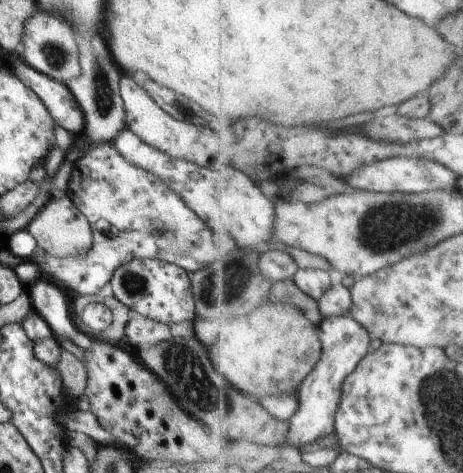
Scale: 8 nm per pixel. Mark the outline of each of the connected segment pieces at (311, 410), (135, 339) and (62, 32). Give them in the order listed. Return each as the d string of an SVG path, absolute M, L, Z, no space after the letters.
M350 314L343 316L333 316L333 318L324 318L319 326L319 340L321 340L321 360L314 372L302 382L302 386L298 390L299 410L297 414L290 420L291 430L287 434L287 444L289 448L296 448L301 453L300 448L307 448L313 443L321 442L325 436L332 436L336 430L336 414L339 410L339 404L342 403L343 384L346 383L347 376L355 372L356 368L366 358L371 349L371 340L373 339L370 332L363 328L363 324L355 320Z
M130 314L129 320L122 326L124 340L135 348L151 348L157 342L169 340L171 338L169 327L167 324L159 324L136 314Z
M35 8L26 19L20 45L19 52L22 63L29 65L37 72L41 72L43 76L49 77L51 81L61 81L65 85L67 80L79 76L79 60L77 59L78 53L74 35L70 32L62 17Z

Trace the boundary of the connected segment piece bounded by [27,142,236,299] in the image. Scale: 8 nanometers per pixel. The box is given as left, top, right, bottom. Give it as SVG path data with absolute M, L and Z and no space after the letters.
M91 143L86 151L72 162L71 178L66 191L67 198L73 207L85 218L92 237L91 247L79 255L57 257L41 251L27 253L28 263L36 263L39 273L45 280L55 284L61 292L73 298L75 296L97 296L98 291L110 282L113 272L131 260L155 258L169 264L177 264L188 274L211 265L217 258L227 258L233 250L233 242L221 232L213 236L213 231L198 216L195 216L175 192L171 192L157 176L145 172L135 164L128 162L110 143Z

